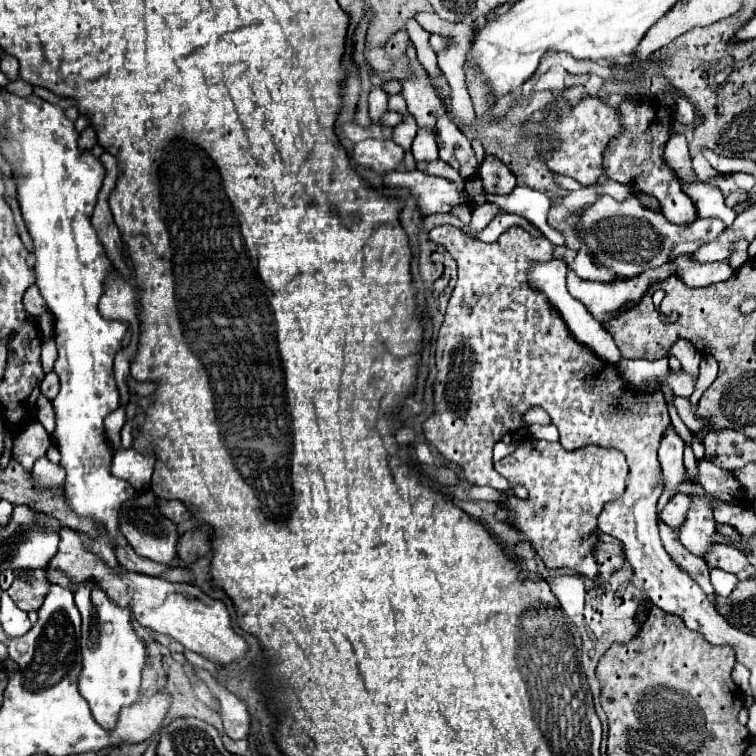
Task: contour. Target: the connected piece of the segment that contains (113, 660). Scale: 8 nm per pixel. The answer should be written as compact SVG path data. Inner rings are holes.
M93 582L81 584L75 592L75 604L83 618L81 626L83 670L79 674L79 692L89 702L95 722L105 730L113 730L121 708L137 702L147 650L131 626L129 608L121 608L111 600L107 600L105 592L97 584Z

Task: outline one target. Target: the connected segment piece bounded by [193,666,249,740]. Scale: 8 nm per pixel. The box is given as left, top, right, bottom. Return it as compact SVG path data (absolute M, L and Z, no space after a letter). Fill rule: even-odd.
M197 666L193 670L197 672L199 678L203 678L209 684L211 692L219 698L225 734L231 740L245 740L249 736L249 712L247 712L247 706L237 696L233 696L231 692L221 688L221 684L217 684L207 670L197 668Z

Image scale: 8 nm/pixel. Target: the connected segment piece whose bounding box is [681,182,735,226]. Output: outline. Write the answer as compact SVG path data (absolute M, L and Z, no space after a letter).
M681 182L681 186L683 186L683 192L687 192L687 196L691 196L699 216L715 216L715 218L721 218L727 226L733 224L735 212L725 204L719 188L715 188L711 184L703 184L703 182L695 182L689 186L685 186Z

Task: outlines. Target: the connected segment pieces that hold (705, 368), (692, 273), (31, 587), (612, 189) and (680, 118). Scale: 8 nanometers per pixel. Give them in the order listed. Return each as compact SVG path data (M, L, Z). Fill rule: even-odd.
M703 356L703 360L701 360L701 368L699 368L697 386L695 386L695 392L693 392L691 398L689 398L693 406L697 406L701 394L703 394L703 392L709 388L709 384L717 378L717 372L719 372L719 364L717 364L717 360L711 358L711 356Z
M679 256L675 260L679 266L679 278L689 286L689 288L701 288L709 284L717 284L723 280L729 280L735 270L727 262L715 262L715 264L695 264L687 256Z
M37 568L35 570L17 570L17 576L11 588L7 590L7 594L11 596L17 608L29 612L29 610L37 610L43 604L43 598L49 586L51 584L45 580L43 570L37 570ZM23 572L27 572L27 578L23 576Z
M609 179L606 183L597 187L597 190L601 192L602 195L609 195L615 198L617 201L623 201L627 196L632 194L631 188L625 186L621 183L615 182Z
M679 98L677 100L677 122L681 124L691 124L695 118L693 106L687 102L687 98Z

